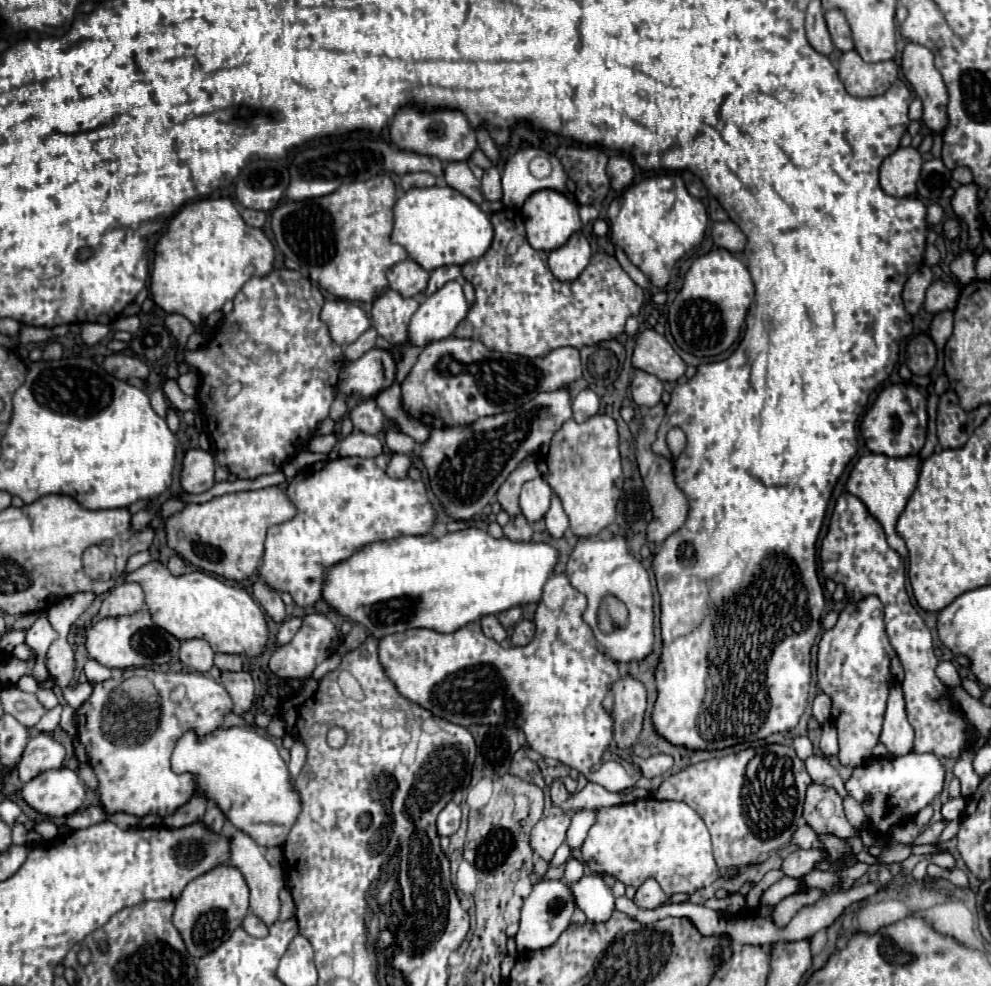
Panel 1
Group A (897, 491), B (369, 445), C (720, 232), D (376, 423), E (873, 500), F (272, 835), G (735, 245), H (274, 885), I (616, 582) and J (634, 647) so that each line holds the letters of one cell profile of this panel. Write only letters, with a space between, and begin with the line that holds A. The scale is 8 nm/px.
A E
B
C G
D
F
H
I J

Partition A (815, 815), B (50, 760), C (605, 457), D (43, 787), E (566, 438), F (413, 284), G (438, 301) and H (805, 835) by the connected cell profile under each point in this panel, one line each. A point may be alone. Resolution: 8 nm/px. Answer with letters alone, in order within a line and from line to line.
A
B
C E
D
F
G
H

